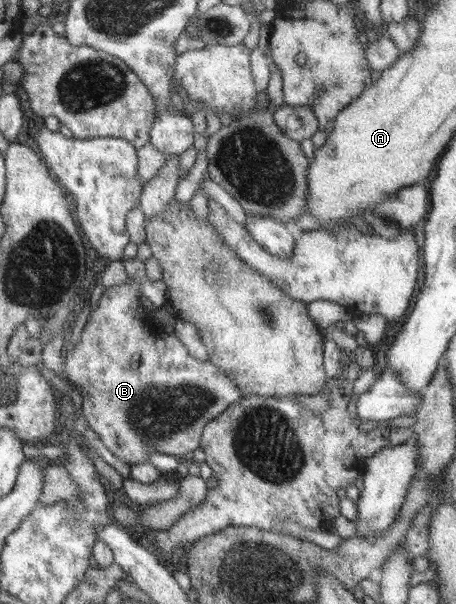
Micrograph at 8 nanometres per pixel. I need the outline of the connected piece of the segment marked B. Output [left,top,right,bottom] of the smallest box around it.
[64,278,245,466]

